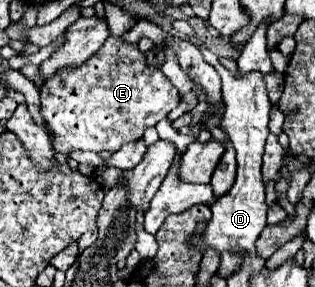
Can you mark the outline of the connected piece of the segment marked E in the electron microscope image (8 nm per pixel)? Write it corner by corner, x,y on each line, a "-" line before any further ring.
108,38
104,46
84,62
84,66
76,70
64,70
60,78
50,78
44,82
40,88
40,102
40,114
46,128
50,130
52,150
70,156
74,150
116,152
122,144
140,140
146,128
156,126
170,110
180,104
180,96
172,82
158,68
146,66
146,54
140,52
136,44
126,44
120,38

